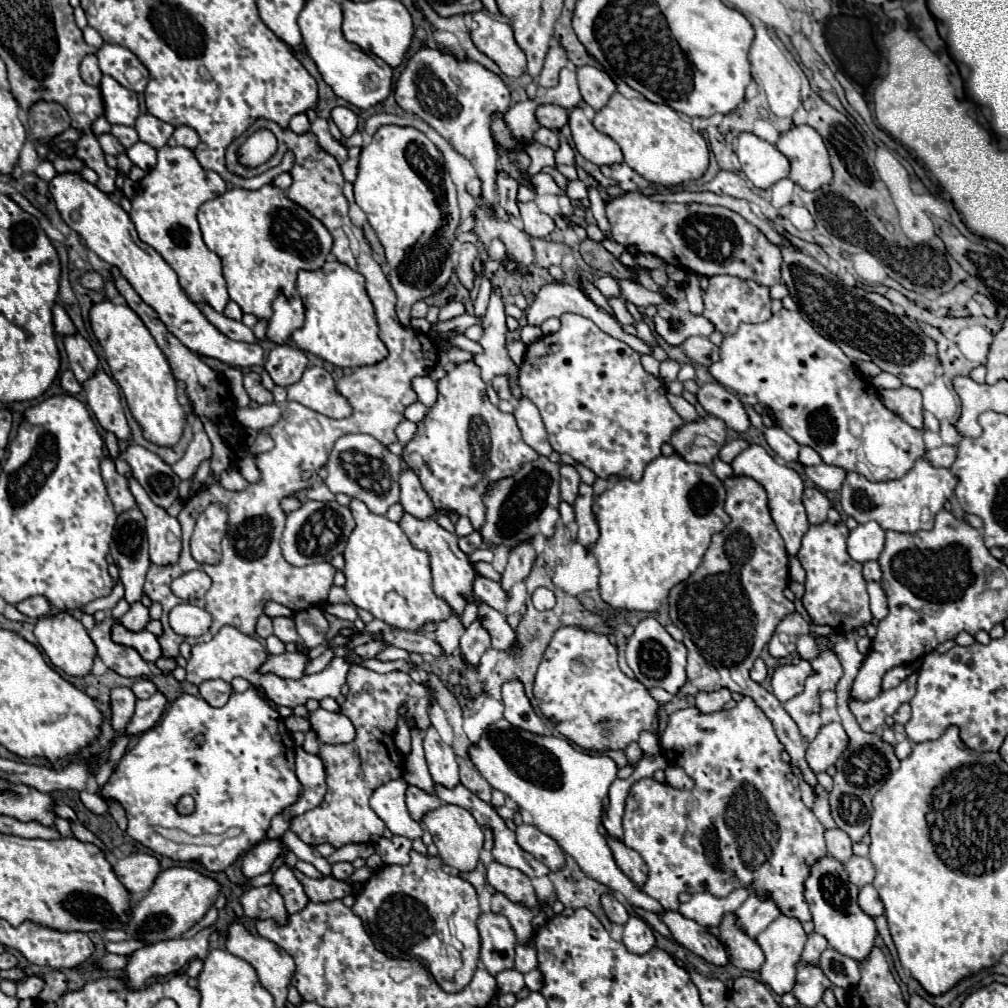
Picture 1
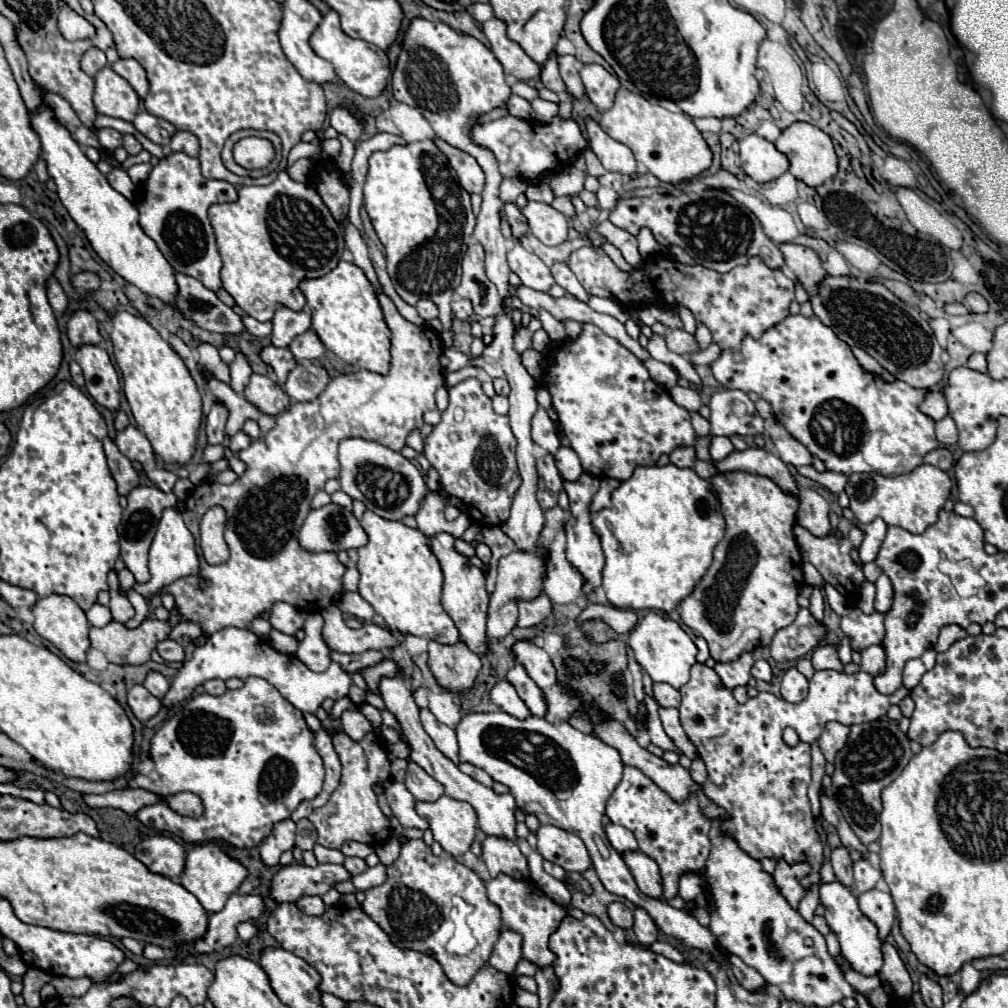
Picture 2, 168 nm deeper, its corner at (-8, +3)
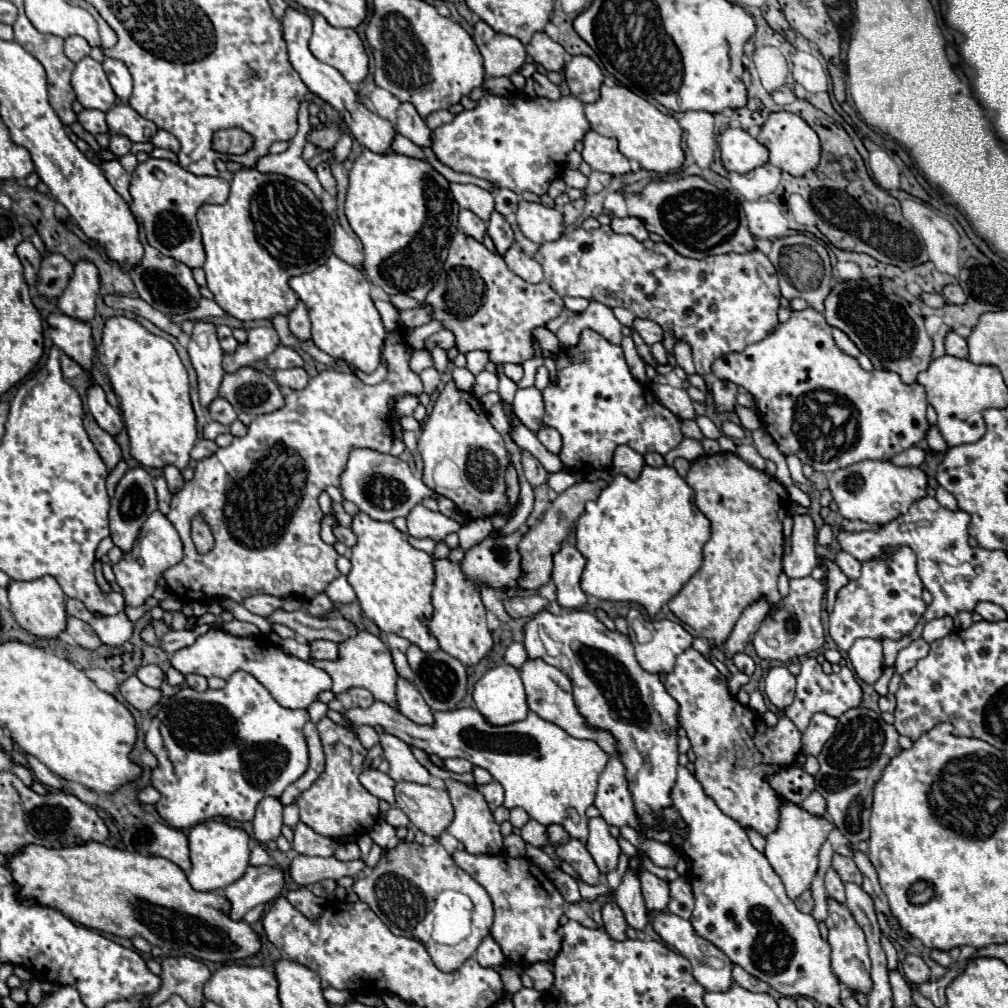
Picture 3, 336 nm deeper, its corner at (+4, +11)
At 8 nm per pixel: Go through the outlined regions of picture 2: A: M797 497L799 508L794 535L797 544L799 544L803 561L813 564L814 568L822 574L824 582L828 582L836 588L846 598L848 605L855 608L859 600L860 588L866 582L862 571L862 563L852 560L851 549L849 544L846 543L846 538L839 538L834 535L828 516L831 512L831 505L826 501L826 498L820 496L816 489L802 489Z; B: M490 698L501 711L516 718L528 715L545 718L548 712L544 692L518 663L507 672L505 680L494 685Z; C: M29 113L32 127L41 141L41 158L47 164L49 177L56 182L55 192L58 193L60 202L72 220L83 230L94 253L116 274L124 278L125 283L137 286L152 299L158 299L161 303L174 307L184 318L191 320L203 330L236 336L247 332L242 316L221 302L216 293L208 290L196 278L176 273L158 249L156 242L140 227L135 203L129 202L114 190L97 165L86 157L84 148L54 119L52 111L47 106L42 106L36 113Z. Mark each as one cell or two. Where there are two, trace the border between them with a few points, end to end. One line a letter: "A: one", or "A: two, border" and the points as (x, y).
A: two, border (797, 525), (801, 525), (819, 536), (832, 532)
B: two, border (505, 678), (517, 696), (530, 714)
C: two, border (176, 273), (175, 279), (178, 293), (174, 306)

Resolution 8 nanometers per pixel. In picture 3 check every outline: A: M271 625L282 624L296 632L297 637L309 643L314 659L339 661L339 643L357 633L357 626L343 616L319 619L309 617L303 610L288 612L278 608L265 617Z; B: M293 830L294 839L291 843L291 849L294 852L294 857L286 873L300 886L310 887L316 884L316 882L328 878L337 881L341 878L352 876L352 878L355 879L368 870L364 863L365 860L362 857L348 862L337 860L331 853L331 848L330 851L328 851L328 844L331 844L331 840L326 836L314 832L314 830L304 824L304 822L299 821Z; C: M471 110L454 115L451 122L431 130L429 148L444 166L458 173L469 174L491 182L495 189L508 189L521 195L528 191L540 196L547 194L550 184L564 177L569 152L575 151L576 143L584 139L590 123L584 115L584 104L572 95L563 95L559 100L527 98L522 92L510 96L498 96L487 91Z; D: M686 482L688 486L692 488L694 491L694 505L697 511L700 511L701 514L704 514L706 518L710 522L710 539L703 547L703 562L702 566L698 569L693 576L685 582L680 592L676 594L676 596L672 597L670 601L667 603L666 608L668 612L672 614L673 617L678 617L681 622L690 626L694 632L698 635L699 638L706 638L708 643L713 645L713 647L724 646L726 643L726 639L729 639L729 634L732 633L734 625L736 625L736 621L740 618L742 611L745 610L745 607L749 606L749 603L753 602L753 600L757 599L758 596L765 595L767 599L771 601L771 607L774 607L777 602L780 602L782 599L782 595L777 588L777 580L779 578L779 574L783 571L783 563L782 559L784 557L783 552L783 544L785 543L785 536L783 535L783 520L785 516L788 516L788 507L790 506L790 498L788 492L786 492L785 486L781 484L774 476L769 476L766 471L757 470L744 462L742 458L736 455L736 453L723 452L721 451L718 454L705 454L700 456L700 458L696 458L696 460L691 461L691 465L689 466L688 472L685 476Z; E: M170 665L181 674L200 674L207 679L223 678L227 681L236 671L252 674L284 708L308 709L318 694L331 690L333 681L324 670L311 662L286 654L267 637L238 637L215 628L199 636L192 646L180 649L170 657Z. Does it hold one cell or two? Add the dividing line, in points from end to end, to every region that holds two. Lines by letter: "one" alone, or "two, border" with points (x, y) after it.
A: two, border (309, 643), (313, 639), (320, 638), (330, 639), (338, 643)
B: two, border (331, 853), (327, 856), (294, 854)
C: one
D: one
E: one

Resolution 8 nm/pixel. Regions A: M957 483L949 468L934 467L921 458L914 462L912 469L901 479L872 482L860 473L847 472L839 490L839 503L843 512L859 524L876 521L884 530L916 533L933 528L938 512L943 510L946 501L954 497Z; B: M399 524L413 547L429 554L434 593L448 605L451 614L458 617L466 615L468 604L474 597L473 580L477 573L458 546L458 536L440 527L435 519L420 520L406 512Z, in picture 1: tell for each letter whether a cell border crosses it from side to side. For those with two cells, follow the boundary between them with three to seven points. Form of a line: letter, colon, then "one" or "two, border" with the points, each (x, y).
A: one
B: one

